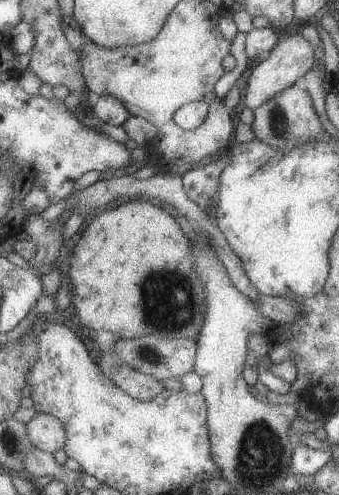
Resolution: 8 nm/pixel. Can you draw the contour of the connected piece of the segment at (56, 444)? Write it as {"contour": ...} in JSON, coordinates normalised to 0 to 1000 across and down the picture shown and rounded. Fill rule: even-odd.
{"contour":[[[106,834],[77,857],[77,881],[97,905],[147,915],[177,909],[195,893],[195,875],[171,844],[147,836]]]}

